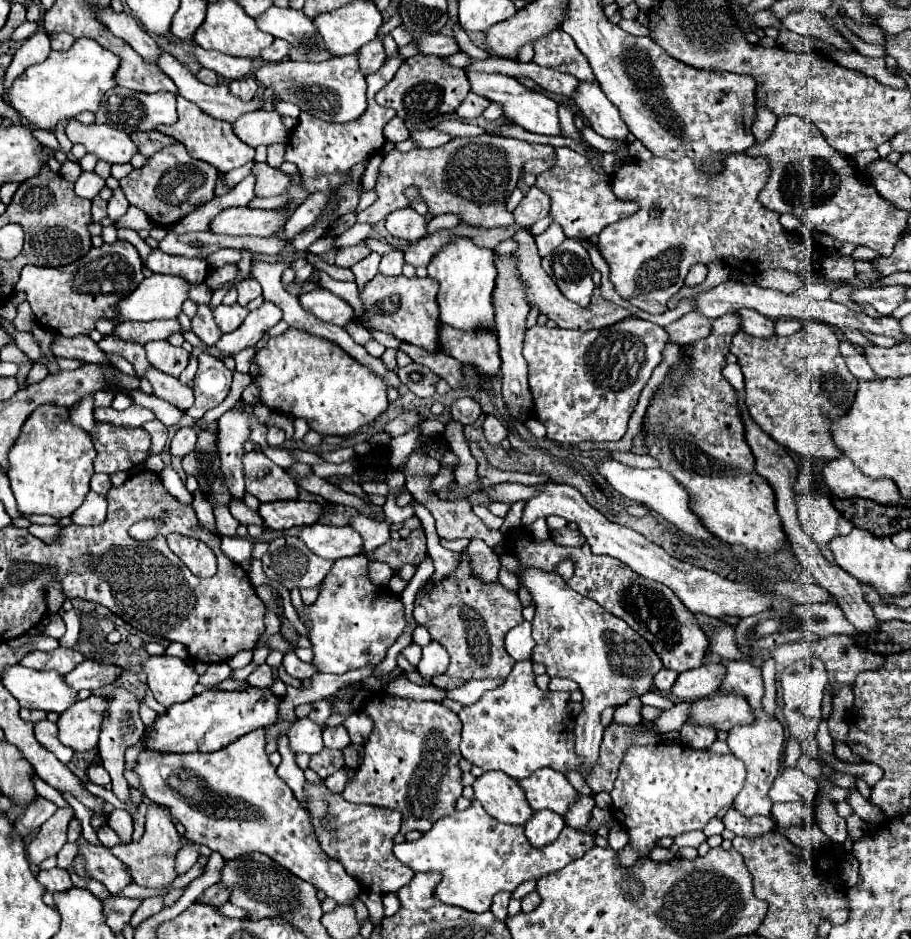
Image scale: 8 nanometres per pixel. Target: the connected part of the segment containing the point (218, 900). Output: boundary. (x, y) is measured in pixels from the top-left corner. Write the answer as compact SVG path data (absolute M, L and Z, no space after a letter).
M218 882L218 884L210 886L210 888L198 898L198 902L200 902L200 904L208 904L208 906L222 906L222 904L228 902L228 898L230 898L230 890L228 890L222 882Z

